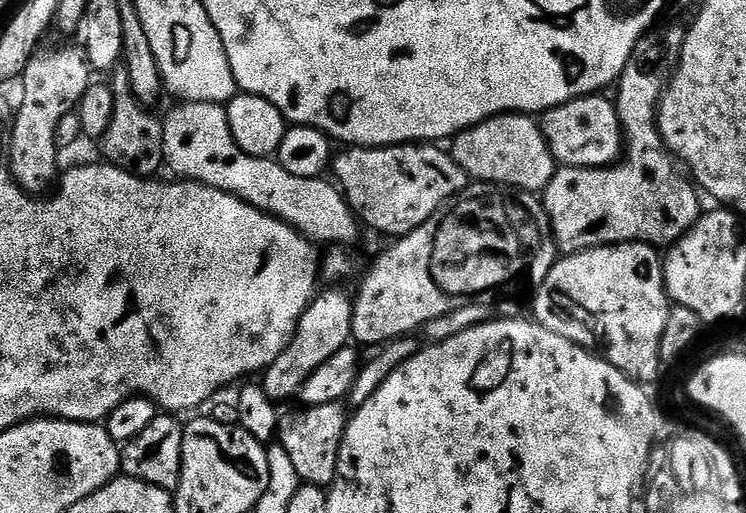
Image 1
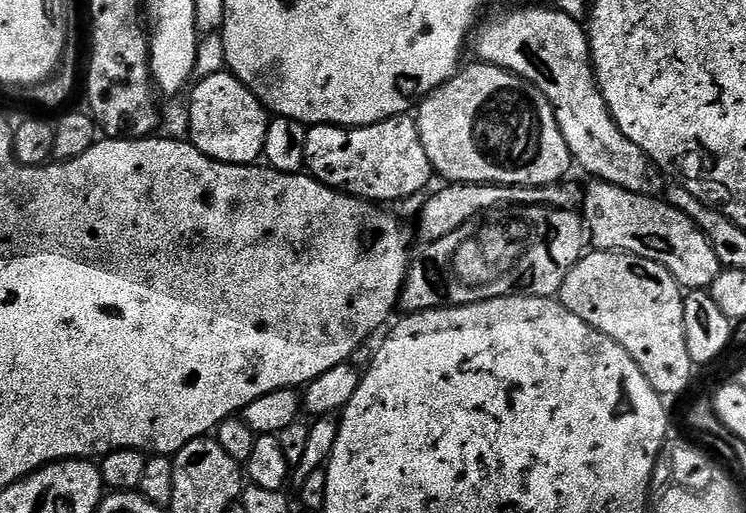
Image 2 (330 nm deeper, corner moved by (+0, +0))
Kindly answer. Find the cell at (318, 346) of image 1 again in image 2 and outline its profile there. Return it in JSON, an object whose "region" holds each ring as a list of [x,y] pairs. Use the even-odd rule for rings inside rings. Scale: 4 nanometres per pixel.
{"region":[[[458,184],[444,186],[437,196],[423,201],[418,213],[420,220],[420,232],[428,242],[446,238],[446,234],[454,234],[458,226],[470,222],[483,212],[489,212],[491,208],[505,206],[523,206],[525,204],[539,204],[550,208],[568,208],[571,205],[572,192],[565,186],[549,186],[547,188],[523,188],[517,184]]]}

